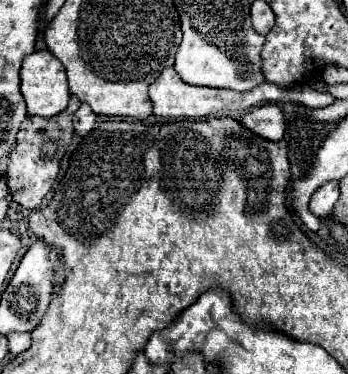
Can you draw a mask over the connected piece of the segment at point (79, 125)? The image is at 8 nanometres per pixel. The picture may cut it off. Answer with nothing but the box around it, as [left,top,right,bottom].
[73,103,97,135]

